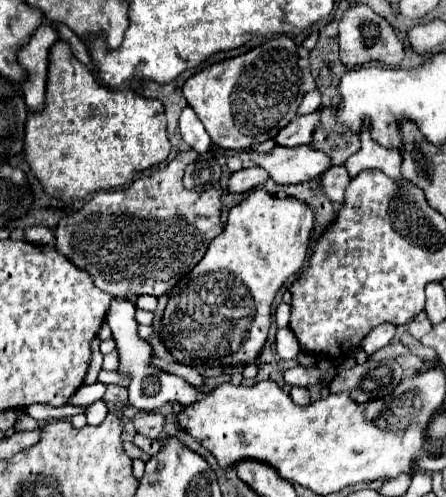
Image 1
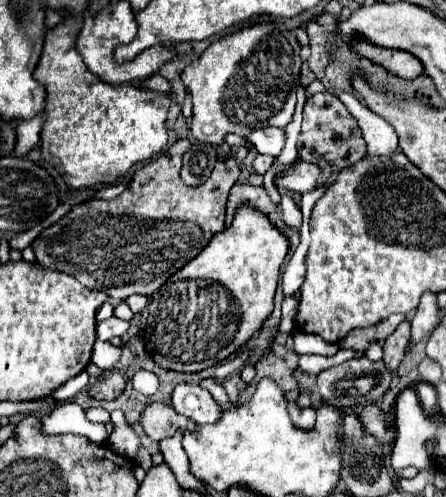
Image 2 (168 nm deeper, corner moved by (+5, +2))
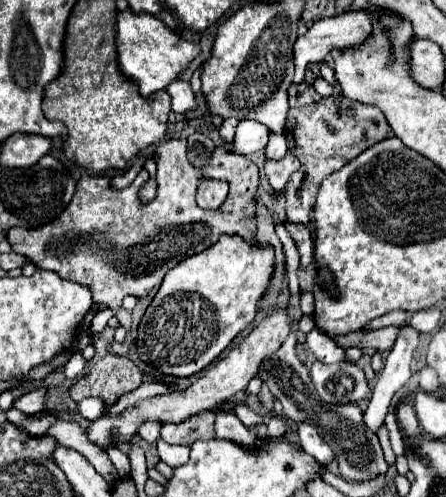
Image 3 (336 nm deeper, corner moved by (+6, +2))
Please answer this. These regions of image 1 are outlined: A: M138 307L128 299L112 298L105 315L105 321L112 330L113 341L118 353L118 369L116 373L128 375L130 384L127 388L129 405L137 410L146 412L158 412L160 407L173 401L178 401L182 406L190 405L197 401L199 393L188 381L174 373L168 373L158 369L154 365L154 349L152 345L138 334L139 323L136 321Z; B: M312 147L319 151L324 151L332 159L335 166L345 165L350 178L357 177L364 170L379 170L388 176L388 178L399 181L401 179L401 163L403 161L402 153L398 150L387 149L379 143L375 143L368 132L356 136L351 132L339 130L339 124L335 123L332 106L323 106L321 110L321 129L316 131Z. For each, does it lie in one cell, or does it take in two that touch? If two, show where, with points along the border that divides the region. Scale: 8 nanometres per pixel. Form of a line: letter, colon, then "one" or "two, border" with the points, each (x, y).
A: one
B: two, border (359, 136), (359, 148), (344, 161), (344, 164)

